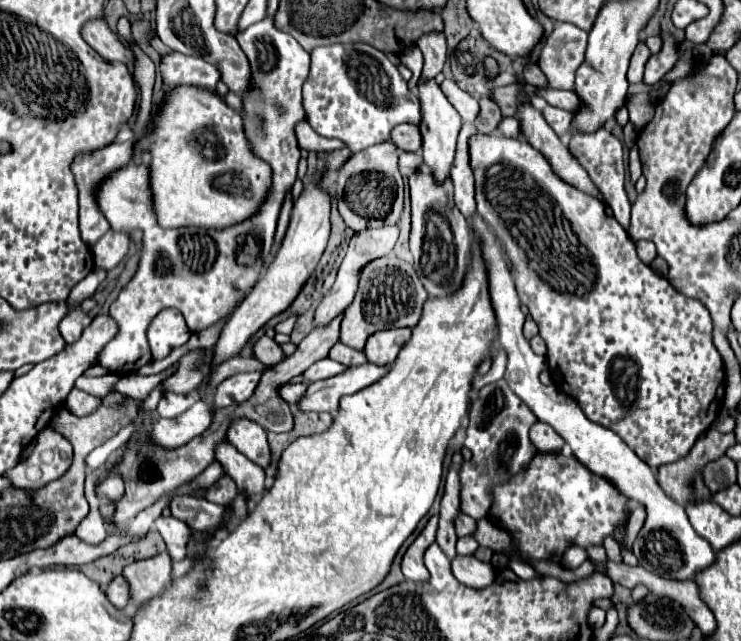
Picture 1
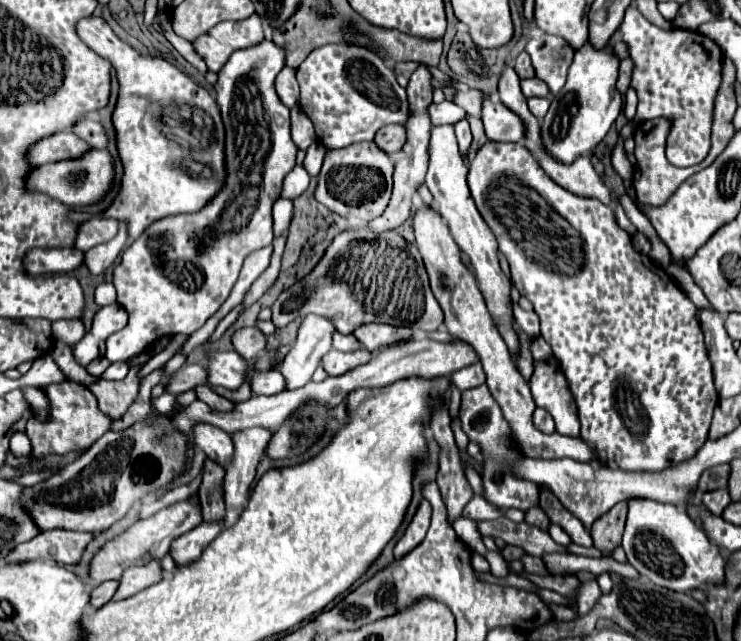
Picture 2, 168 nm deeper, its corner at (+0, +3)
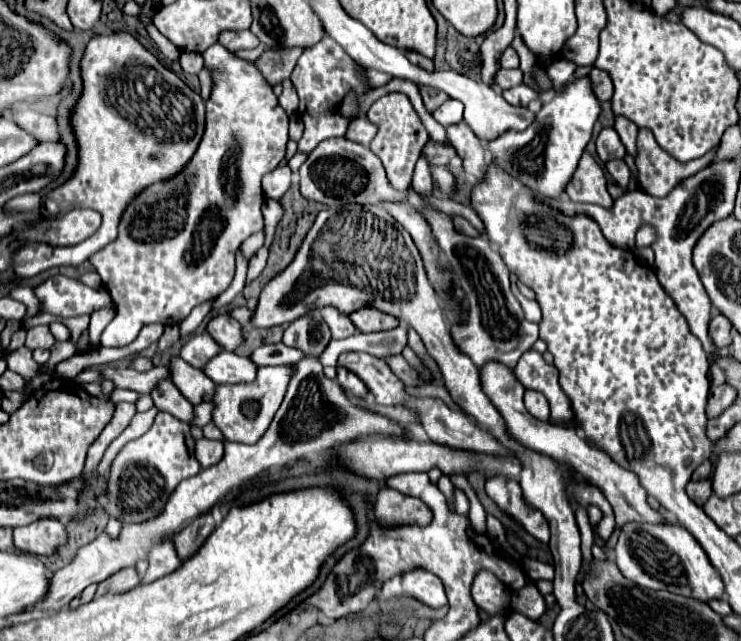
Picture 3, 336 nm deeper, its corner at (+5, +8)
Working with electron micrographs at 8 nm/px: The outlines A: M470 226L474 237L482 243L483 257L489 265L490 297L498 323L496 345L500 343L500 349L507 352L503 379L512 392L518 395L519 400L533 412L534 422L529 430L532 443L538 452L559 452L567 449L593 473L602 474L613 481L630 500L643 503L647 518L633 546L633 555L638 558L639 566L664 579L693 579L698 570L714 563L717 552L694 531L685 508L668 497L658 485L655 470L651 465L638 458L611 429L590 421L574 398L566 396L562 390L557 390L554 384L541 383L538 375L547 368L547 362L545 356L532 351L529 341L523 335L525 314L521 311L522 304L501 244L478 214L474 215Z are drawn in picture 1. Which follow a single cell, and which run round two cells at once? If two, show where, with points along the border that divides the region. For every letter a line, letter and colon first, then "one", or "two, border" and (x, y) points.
A: two, border (534, 419), (536, 418), (549, 424), (561, 437), (566, 448)

